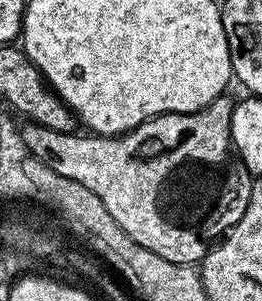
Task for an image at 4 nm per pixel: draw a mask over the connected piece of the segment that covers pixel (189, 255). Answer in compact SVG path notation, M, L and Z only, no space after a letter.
M222 95L216 97L211 103L207 103L207 107L203 107L194 113L161 113L158 117L153 117L150 121L137 125L127 133L116 135L84 135L85 137L80 137L80 132L77 131L60 133L51 127L25 123L22 124L21 141L25 144L25 149L29 152L28 156L32 160L42 161L47 168L55 171L55 175L63 175L63 179L83 183L83 187L87 187L87 191L95 191L95 195L99 195L99 199L103 199L103 207L107 207L111 219L115 219L115 223L119 223L119 227L123 227L123 231L127 231L127 235L131 235L131 239L135 239L135 243L139 243L139 247L147 247L147 251L155 251L155 255L163 255L163 259L167 259L171 263L196 266L204 261L205 256L217 244L219 238L228 233L235 223L239 223L239 219L245 210L244 200L233 201L237 197L237 192L241 189L241 181L237 178L235 170L225 170L225 160L228 159L229 153L231 157L233 143L231 115L233 114L234 104L234 98L231 99L229 95Z

